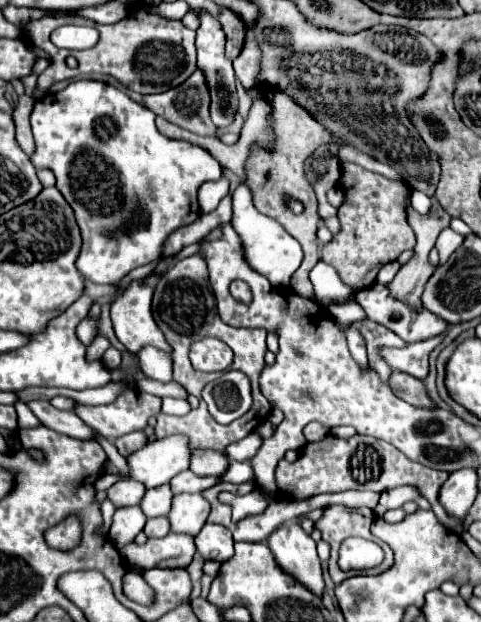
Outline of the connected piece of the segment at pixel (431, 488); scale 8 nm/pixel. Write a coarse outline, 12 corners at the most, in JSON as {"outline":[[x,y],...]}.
{"outline":[[352,435],[308,443],[282,459],[278,489],[294,499],[412,485],[456,535],[438,503],[446,471],[390,443]]}

